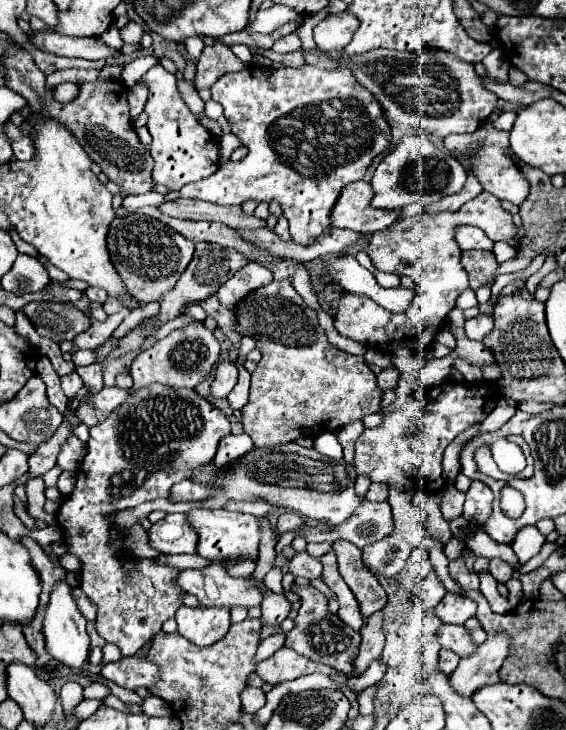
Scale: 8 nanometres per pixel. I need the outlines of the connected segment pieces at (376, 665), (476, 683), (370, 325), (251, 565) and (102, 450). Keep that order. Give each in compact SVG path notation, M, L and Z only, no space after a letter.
M375 659L375 661L369 663L369 669L363 675L347 681L347 689L359 689L361 691L365 687L371 687L371 685L375 685L375 683L381 681L381 677L385 675L385 671L387 671L387 665L381 663L379 659Z
M489 635L483 645L469 657L459 661L459 667L449 675L449 685L461 697L471 697L473 691L489 683L501 683L499 669L509 653L509 635Z
M487 191L479 193L475 199L467 201L457 211L439 213L419 213L415 217L399 219L389 229L373 233L367 243L367 255L373 265L383 272L410 277L415 283L415 295L407 311L389 313L387 309L375 305L369 297L357 293L345 293L339 299L339 309L335 315L335 327L343 337L349 337L367 347L379 347L393 351L395 347L405 347L409 341L421 339L423 331L431 329L431 343L443 325L447 313L455 307L457 297L469 287L467 273L461 265L461 249L455 241L455 231L461 225L473 225L487 233L493 241L507 241L519 249L519 239L515 235L513 215L501 207L501 201Z
M243 561L227 568L227 572L233 577L250 577L255 567L255 562Z
M153 383L143 391L129 391L129 399L125 399L125 403L117 407L117 411L111 411L109 419L91 427L91 439L87 443L87 455L77 473L77 485L55 513L57 527L63 531L67 553L73 553L81 561L79 587L91 599L91 603L97 605L95 629L107 643L117 645L123 655L123 659L119 659L117 663L105 665L101 669L101 675L125 689L151 687L159 679L159 669L153 663L129 655L135 655L135 651L139 651L151 641L151 635L157 635L161 631L163 621L171 619L175 611L183 605L185 593L175 583L179 569L161 565L153 559L141 559L131 555L125 561L125 553L115 551L111 535L111 515L129 507L137 507L143 501L169 497L171 485L181 479L187 479L193 469L201 469L205 463L209 463L209 459L215 457L219 439L229 433L229 419L221 411L217 411L215 405L203 399L195 389L173 389L161 383Z

